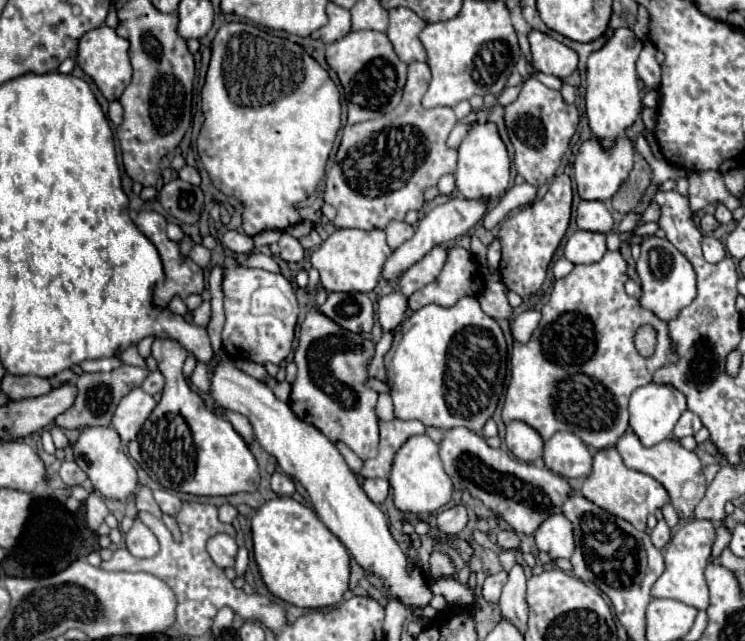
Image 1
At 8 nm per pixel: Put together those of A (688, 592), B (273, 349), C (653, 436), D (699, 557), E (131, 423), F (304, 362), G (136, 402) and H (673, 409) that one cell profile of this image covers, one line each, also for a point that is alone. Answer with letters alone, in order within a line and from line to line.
A D
B
C H
E G
F

